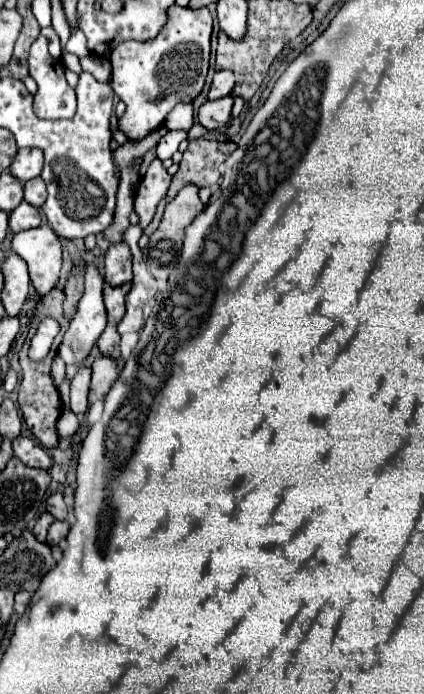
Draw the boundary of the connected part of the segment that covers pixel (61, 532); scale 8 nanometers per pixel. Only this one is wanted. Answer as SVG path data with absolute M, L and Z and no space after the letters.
M54 521L48 529L48 545L60 545L62 539L68 535L68 521Z

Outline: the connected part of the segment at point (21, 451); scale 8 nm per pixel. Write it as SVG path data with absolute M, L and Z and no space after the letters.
M18 437L18 439L14 439L12 449L14 449L14 457L20 459L28 467L50 469L54 465L54 461L48 455L48 451L40 443L36 443L34 439L30 439L30 437Z

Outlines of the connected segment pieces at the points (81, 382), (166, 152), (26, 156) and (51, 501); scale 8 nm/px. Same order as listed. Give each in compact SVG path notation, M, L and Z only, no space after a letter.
M78 369L76 377L70 383L70 409L76 415L84 415L88 411L88 391L90 391L91 369Z
M168 131L166 135L162 135L162 139L158 141L158 159L170 159L176 151L180 141L184 141L188 137L188 131Z
M18 149L18 155L14 157L14 161L10 165L10 173L18 181L26 183L40 175L42 163L44 163L44 155L40 149Z
M52 493L52 495L48 497L48 501L46 501L46 509L48 509L48 513L52 513L56 519L66 519L66 515L68 515L68 507L66 507L66 503L64 503L64 499L62 499L62 493Z

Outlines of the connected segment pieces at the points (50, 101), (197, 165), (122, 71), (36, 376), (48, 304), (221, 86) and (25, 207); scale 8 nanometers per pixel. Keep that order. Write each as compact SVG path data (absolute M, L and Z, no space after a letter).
M38 37L30 47L30 75L38 83L34 113L40 119L70 119L76 113L76 93L64 79L64 65L48 53L48 39Z
M192 139L190 147L182 155L180 169L172 179L168 197L160 203L160 207L166 207L176 197L176 193L186 185L196 185L198 189L214 187L220 179L220 165L234 149L236 149L236 143L232 141Z
M174 5L172 9L168 9L168 23L156 35L154 41L148 41L148 43L128 41L128 43L120 43L112 51L112 55L110 55L110 63L112 63L110 85L112 85L114 93L126 103L126 113L120 117L118 127L126 133L128 139L132 139L132 141L144 139L148 133L152 133L154 129L164 125L166 115L172 111L172 107L176 103L192 103L200 95L200 91L204 87L206 71L208 71L210 35L212 35L212 17L210 17L208 7L188 9L188 7Z
M58 333L58 335L56 335L48 357L42 359L42 361L32 361L32 359L28 357L28 347L22 347L22 349L20 349L20 365L22 365L24 375L22 375L22 381L20 381L18 405L20 405L22 413L24 413L24 421L26 421L26 425L30 427L30 431L32 431L32 433L36 435L36 439L38 439L44 447L48 447L48 449L52 449L52 447L58 445L56 421L58 421L58 417L60 417L60 413L62 413L62 403L60 403L60 393L58 393L58 389L56 389L56 385L54 385L54 381L52 381L52 377L50 377L50 365L52 365L52 359L54 359L54 355L56 355L56 351L58 351L58 345L60 345L62 337L64 337L64 333Z
M60 287L52 289L46 297L40 299L40 303L36 307L36 315L34 315L32 325L36 325L38 321L42 321L44 317L54 317L56 321L62 317L62 325L64 325L64 331L66 331L68 329L68 321L64 321L64 315L62 315L62 301L64 301L62 289Z
M218 71L214 75L208 99L220 99L224 95L230 95L234 89L234 73L232 71Z
M26 201L20 203L20 207L16 207L12 213L10 213L10 229L14 233L20 233L20 231L26 231L26 229L34 229L42 223L42 217L40 217L40 211L32 205L28 205Z

